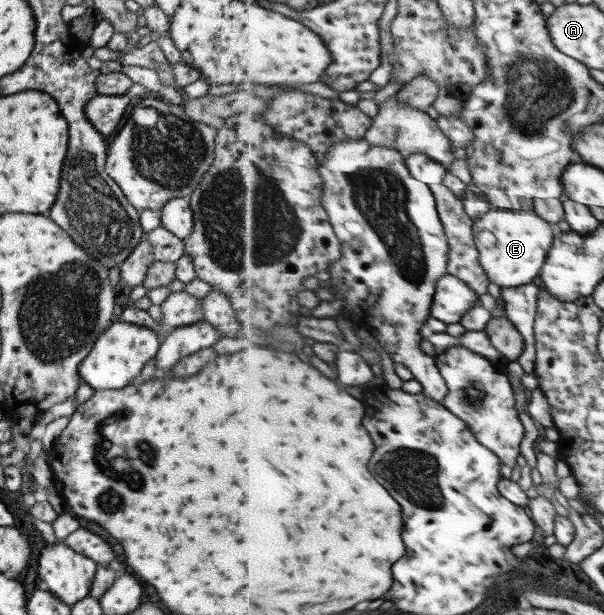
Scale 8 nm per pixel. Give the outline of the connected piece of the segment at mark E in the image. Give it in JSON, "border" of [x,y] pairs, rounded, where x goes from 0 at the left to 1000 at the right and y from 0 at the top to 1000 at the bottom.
{"border":[[[815,340],[783,366],[788,402],[796,411],[796,426],[815,460],[836,467],[854,467],[884,459],[906,424],[917,395],[917,372],[884,341]]]}

